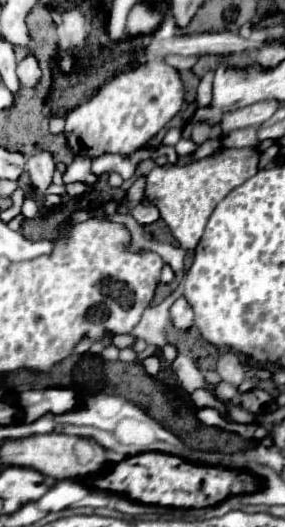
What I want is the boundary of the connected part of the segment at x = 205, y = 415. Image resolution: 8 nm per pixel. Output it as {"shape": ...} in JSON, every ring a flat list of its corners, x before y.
{"shape":[[199,408,197,418,207,426,217,426,217,428,227,428,227,424,229,424,215,408]]}

